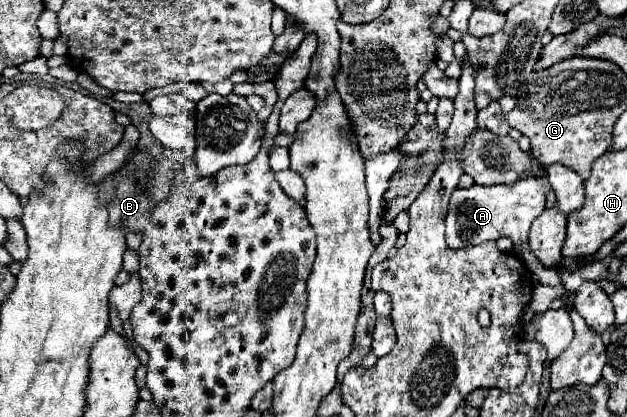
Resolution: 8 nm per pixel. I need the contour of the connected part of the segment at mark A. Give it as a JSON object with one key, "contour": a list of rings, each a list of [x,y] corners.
{"contour":[[[531,157],[531,171],[513,185],[491,185],[491,187],[473,185],[469,189],[455,189],[449,201],[449,213],[447,213],[447,223],[445,223],[447,225],[447,245],[451,249],[459,249],[459,247],[481,245],[485,241],[497,241],[499,237],[509,237],[513,241],[515,251],[525,261],[525,265],[531,269],[531,273],[537,275],[541,285],[551,285],[567,293],[563,287],[563,281],[559,279],[557,269],[549,269],[541,265],[541,261],[537,261],[537,257],[529,249],[529,227],[535,221],[535,217],[543,213],[545,195],[549,191],[547,177],[541,177],[541,179],[533,177],[533,171],[537,167],[541,165],[537,163],[535,157]]]}

